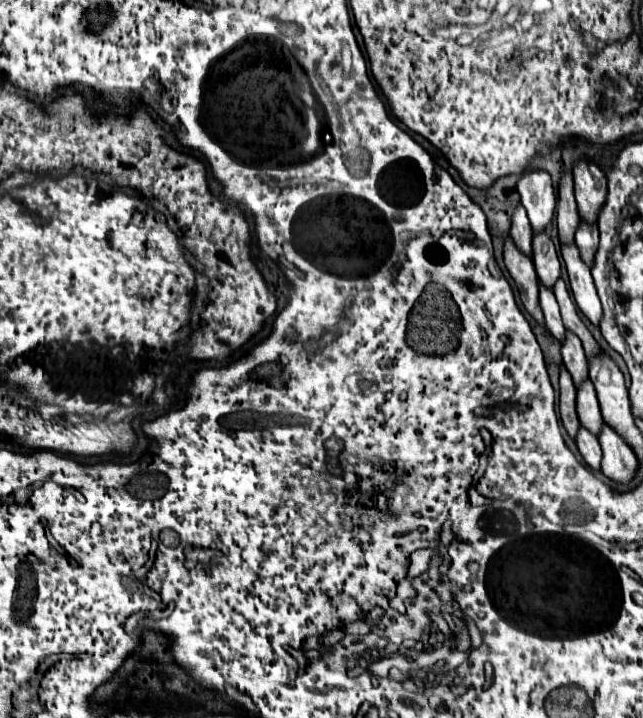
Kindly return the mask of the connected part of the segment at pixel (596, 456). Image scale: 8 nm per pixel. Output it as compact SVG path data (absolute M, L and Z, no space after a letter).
M580 426L578 434L576 434L576 444L578 444L578 450L580 450L584 462L592 470L598 470L600 468L600 444L598 444L598 438L590 430Z

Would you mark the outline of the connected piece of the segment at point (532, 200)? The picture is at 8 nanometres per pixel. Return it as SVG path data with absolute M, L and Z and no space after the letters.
M540 168L522 174L518 180L518 194L522 206L528 212L534 234L546 230L552 222L556 208L556 194L552 188L550 174Z

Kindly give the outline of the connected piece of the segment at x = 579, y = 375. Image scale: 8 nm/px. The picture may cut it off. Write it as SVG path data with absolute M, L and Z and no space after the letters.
M566 330L564 342L562 342L562 362L568 368L568 372L572 374L572 380L576 386L578 386L578 382L584 382L584 378L588 378L588 364L586 364L582 342L570 330Z

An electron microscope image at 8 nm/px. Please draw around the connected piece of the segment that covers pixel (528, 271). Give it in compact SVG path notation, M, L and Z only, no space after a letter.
M510 236L504 240L504 264L518 286L520 300L522 300L524 308L540 324L544 324L542 310L538 306L538 278L536 278L536 270L532 268L532 258L526 256L522 250L518 250Z

